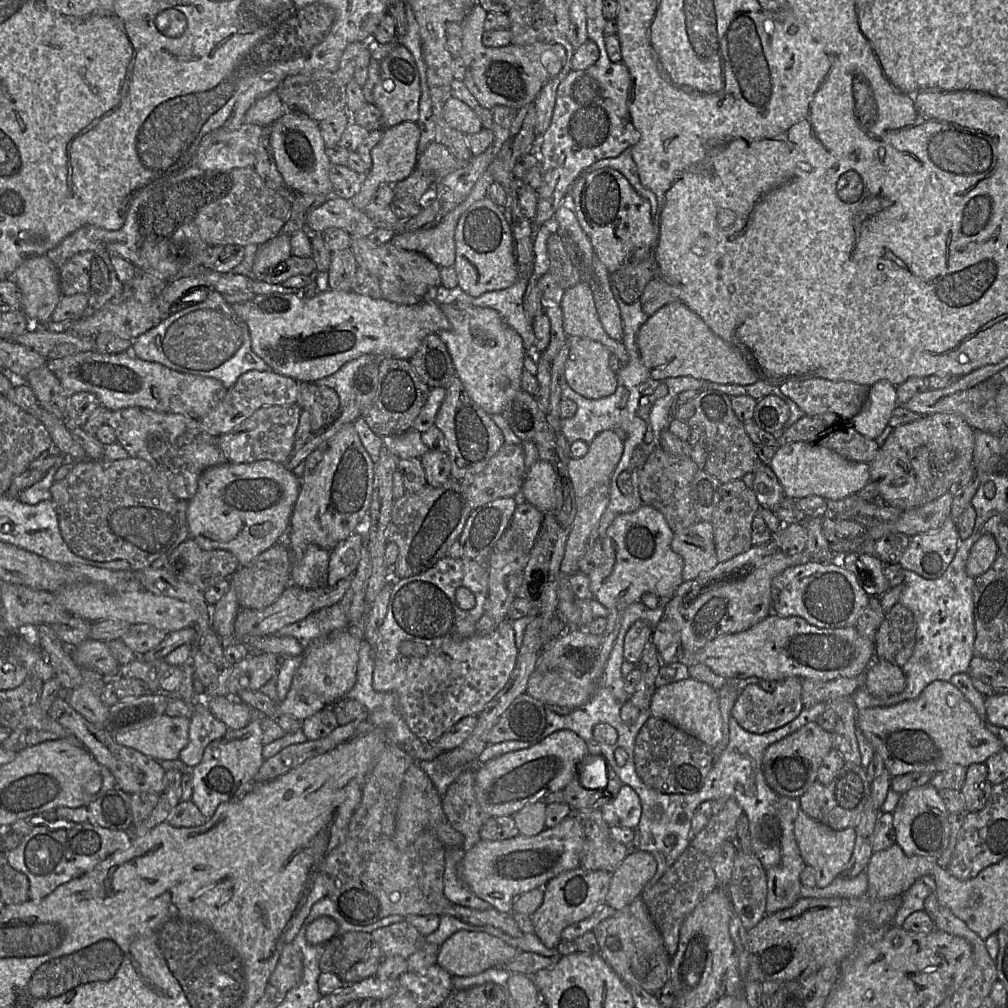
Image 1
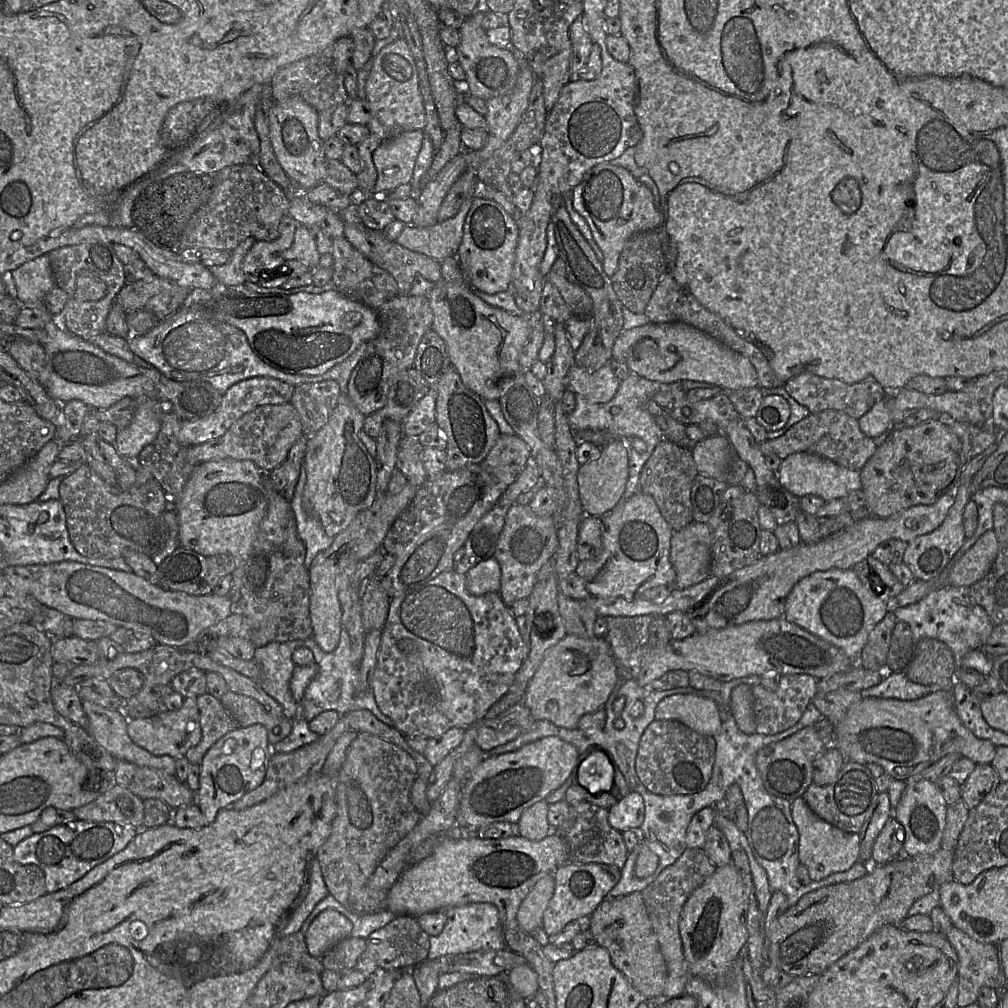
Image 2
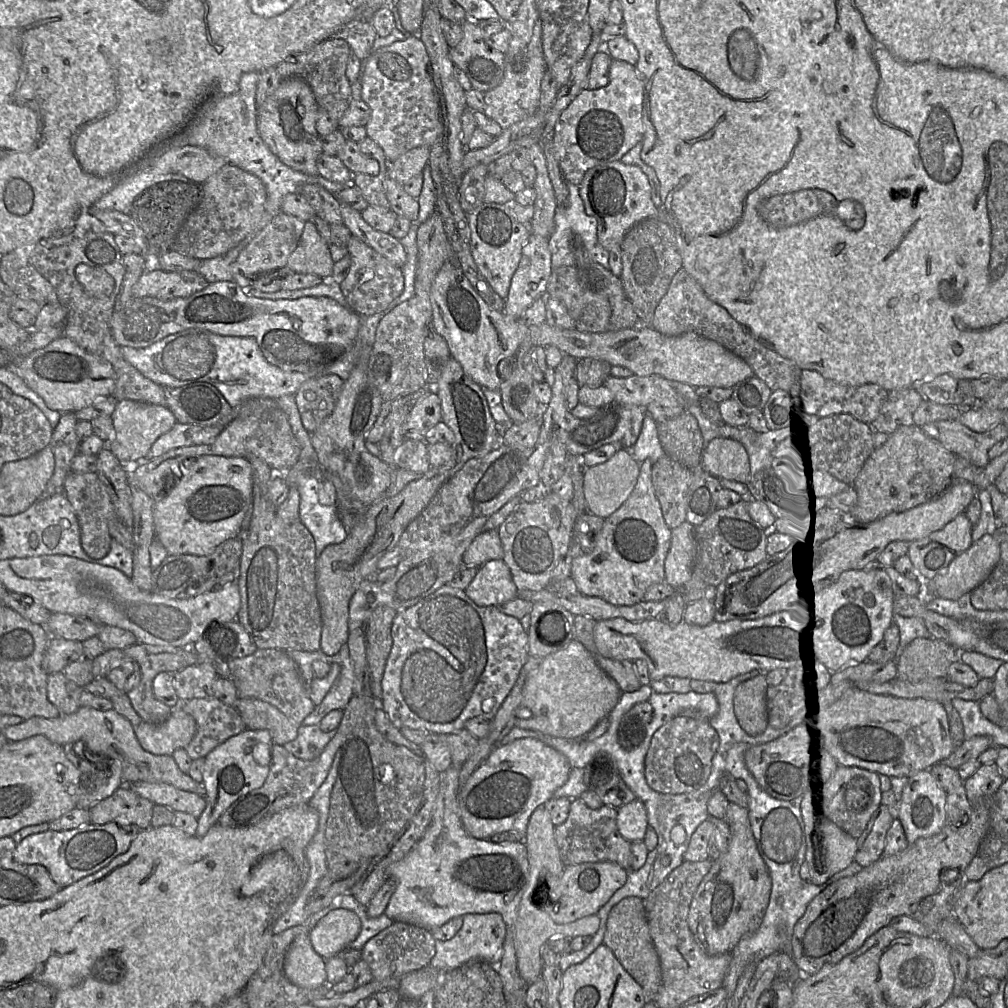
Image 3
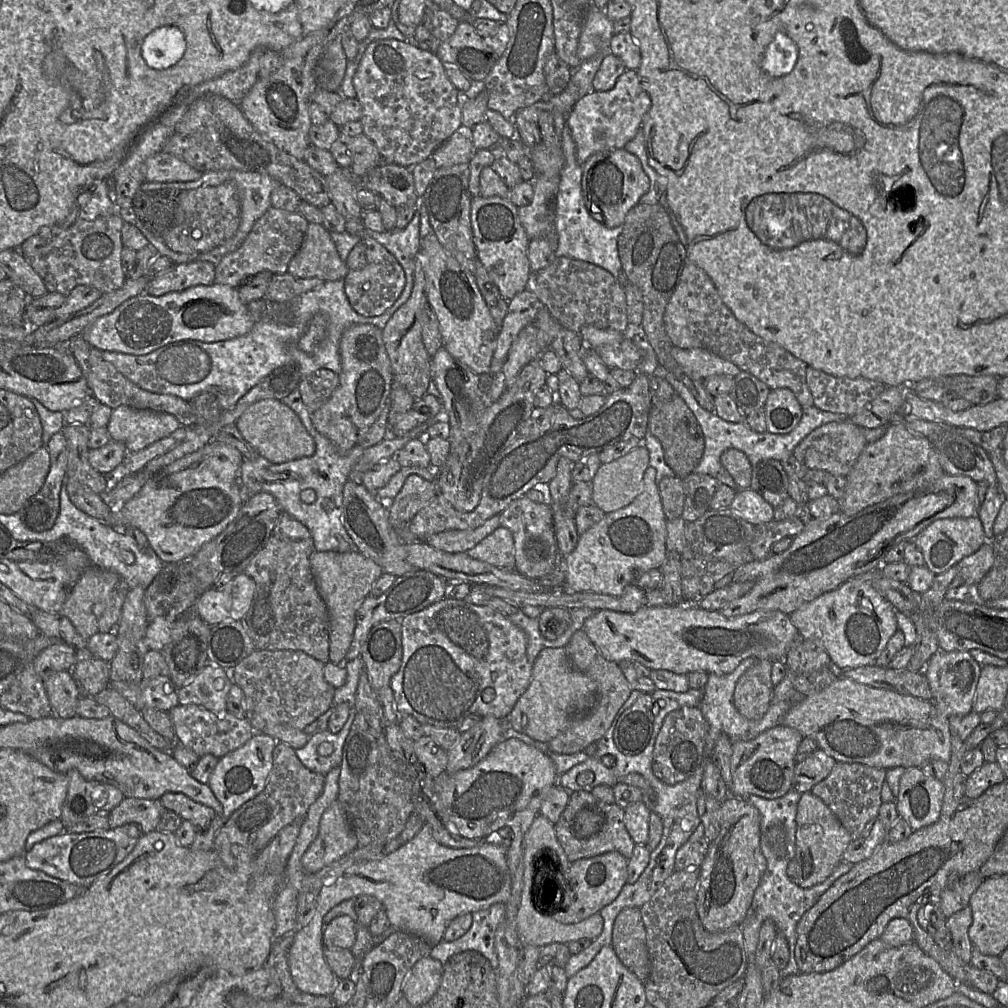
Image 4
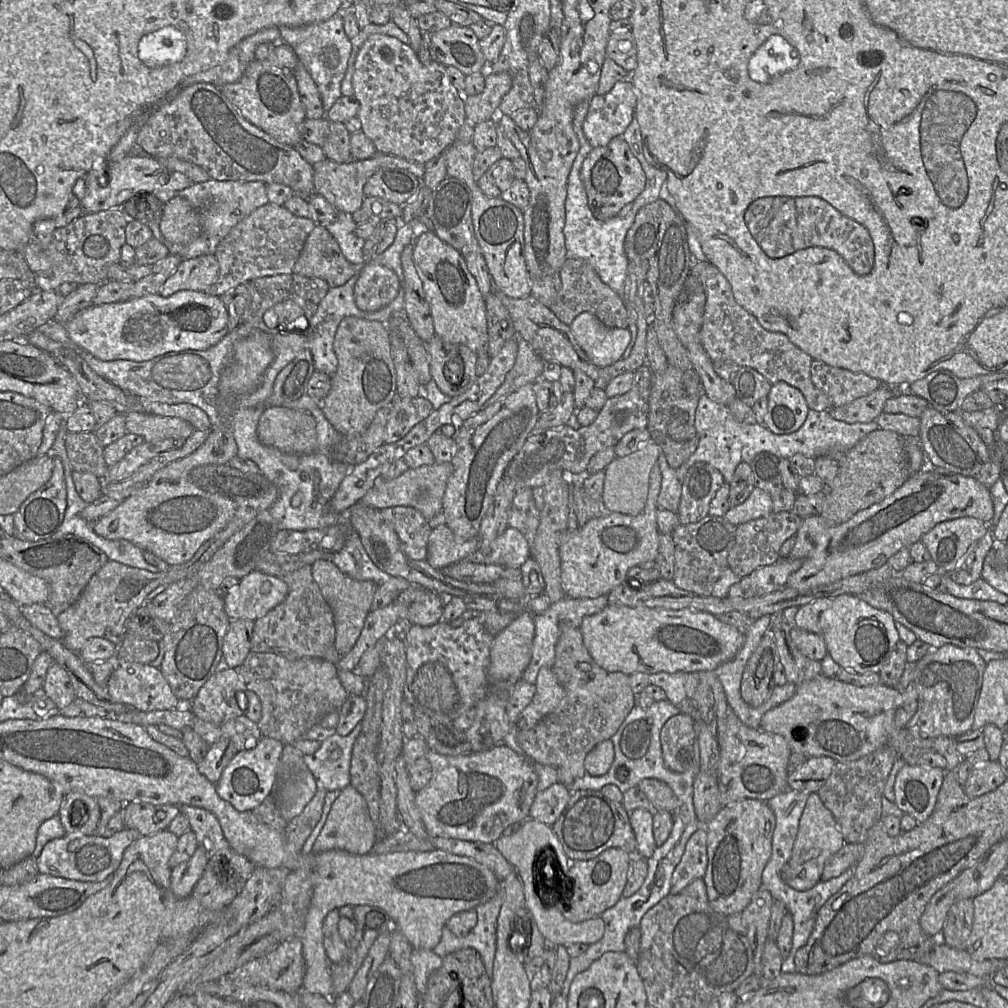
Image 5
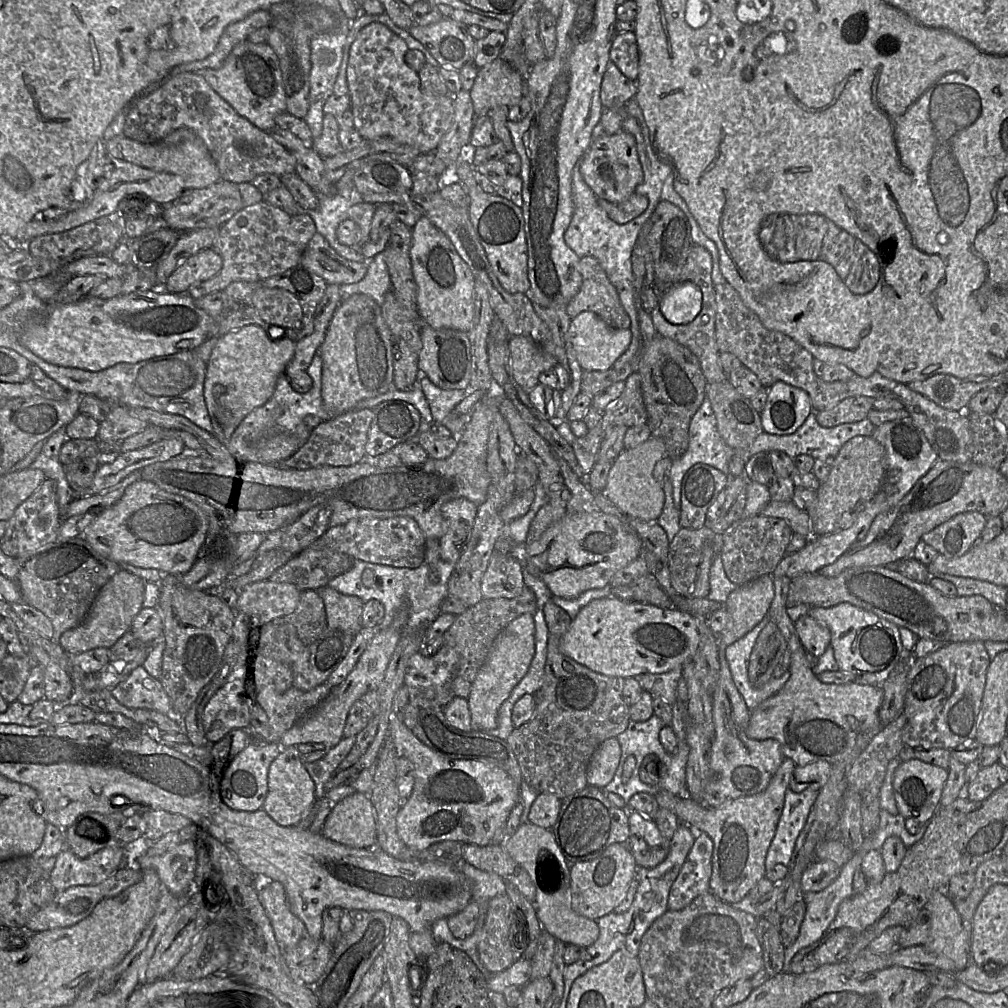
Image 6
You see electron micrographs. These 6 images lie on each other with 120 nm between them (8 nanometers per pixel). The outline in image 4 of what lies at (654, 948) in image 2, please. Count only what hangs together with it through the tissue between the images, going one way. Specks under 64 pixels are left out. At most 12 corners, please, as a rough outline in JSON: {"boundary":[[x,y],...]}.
{"boundary":[[640,908],[617,915],[611,946],[642,982],[651,964]]}

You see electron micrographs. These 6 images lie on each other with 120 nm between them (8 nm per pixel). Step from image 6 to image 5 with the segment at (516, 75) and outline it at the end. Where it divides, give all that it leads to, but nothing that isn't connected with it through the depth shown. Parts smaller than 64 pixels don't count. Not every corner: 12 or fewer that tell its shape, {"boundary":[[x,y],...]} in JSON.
{"boundary":[[485,72],[480,94],[465,96],[476,125],[495,120],[512,87],[507,72]]}

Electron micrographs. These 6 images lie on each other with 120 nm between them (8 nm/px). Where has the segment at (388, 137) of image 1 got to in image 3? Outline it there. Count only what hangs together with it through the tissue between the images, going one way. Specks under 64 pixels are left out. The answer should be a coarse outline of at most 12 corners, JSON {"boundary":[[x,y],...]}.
{"boundary":[[430,147],[413,148],[388,162],[387,176],[401,184],[421,173]]}

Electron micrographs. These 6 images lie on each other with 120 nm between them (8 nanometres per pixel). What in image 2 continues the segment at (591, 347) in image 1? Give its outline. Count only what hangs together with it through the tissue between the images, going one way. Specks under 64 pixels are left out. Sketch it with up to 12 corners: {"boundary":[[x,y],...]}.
{"boundary":[[609,363],[574,365],[567,387],[592,404],[609,402],[620,380]]}

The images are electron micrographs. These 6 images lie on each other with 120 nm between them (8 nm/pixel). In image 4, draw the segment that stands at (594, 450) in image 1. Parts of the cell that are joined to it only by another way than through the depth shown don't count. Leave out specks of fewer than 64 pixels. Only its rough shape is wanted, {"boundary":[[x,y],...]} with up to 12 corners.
{"boundary":[[649,451],[601,464],[593,504],[605,513],[641,493]]}

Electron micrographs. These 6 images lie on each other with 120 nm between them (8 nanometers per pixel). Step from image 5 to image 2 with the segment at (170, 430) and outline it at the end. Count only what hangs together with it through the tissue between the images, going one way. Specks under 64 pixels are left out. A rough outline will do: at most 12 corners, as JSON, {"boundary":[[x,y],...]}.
{"boundary":[[136,398],[131,423],[114,446],[135,460],[161,429],[159,399]]}

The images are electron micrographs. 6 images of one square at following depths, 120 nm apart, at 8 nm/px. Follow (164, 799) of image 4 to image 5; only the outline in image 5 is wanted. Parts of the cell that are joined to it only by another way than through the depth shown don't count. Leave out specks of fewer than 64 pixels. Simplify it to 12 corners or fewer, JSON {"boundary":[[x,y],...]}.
{"boundary":[[178,806],[210,860],[231,847],[211,812]]}

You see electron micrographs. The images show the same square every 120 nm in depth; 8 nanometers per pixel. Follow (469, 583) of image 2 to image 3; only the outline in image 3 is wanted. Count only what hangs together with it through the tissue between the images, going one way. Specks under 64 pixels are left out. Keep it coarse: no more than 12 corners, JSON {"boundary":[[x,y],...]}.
{"boundary":[[508,565],[477,568],[465,593],[481,606],[500,606],[518,595]]}

